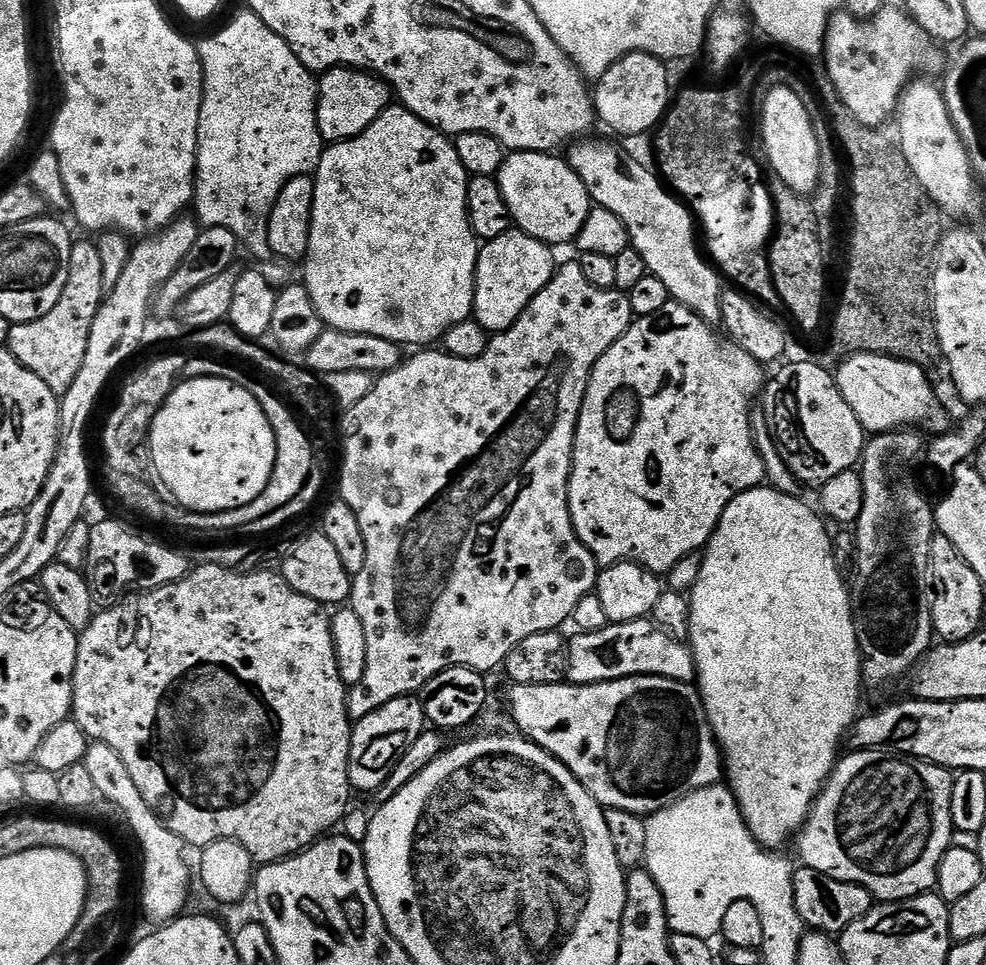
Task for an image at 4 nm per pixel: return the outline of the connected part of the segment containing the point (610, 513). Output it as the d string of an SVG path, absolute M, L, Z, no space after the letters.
M670 302L658 310L658 314L637 316L630 327L598 358L588 380L588 389L582 402L582 410L576 427L576 445L572 451L572 473L568 479L568 509L572 515L572 525L576 536L590 550L597 565L622 564L631 562L648 568L651 572L665 574L675 564L680 564L691 552L699 553L714 534L716 524L722 518L726 506L738 498L738 494L749 492L751 488L765 483L764 463L756 449L752 437L750 418L754 405L752 396L759 397L766 384L765 365L759 364L746 350L727 339L720 340L721 333L715 332L713 325L694 314L686 306Z

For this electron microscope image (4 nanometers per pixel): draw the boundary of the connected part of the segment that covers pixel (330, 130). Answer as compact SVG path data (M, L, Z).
M332 68L323 73L319 77L316 94L316 117L320 137L325 142L335 142L362 134L362 130L366 130L366 126L373 124L384 109L389 107L393 96L392 89L371 72L358 68Z

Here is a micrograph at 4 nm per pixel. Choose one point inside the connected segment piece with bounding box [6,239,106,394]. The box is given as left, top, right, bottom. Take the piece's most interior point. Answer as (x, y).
(53, 346)

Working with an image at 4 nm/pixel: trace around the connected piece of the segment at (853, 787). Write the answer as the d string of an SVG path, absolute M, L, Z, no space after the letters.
M873 750L871 752L849 751L848 756L841 755L836 761L836 766L828 777L816 803L808 814L808 820L795 837L794 845L800 851L799 863L805 868L813 868L822 874L830 874L830 878L838 878L838 882L854 882L865 888L873 898L880 902L891 902L893 900L905 900L920 896L923 892L933 891L937 887L936 875L943 856L954 844L954 829L952 827L952 815L950 814L950 794L952 793L953 773L946 768L939 768L937 764L930 764L926 760L916 760L913 756L902 756L889 754L884 750Z

